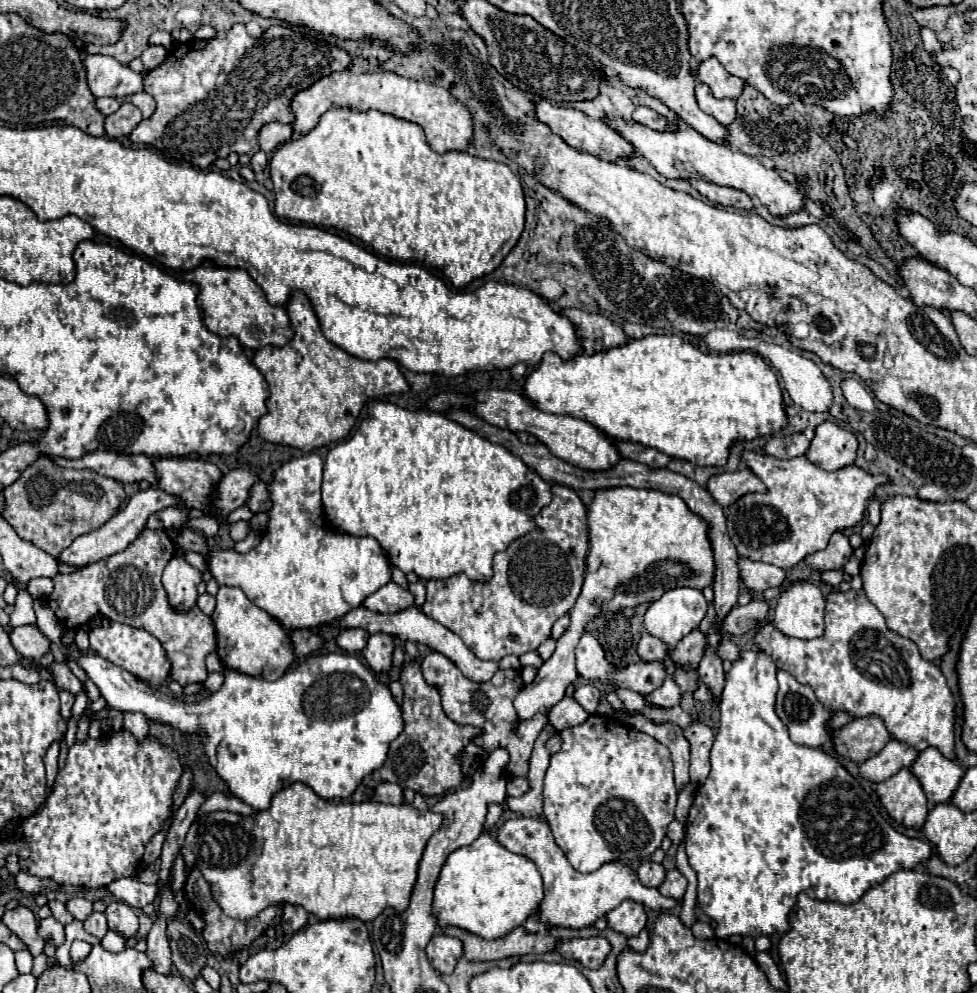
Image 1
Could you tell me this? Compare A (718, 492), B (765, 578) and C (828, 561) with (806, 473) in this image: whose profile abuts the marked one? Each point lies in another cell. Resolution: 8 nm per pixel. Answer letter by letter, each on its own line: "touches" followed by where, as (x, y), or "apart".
A: touches (753, 492)
B: touches (762, 561)
C: touches (824, 547)

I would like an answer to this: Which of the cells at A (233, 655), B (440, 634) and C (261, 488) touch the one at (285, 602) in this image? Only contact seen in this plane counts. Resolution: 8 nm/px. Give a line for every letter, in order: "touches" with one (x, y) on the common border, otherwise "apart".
A: touches (257, 605)
B: touches (347, 613)
C: touches (270, 498)

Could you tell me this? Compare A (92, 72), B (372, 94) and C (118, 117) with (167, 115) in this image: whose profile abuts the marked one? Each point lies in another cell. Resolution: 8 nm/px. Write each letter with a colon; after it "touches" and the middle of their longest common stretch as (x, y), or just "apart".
A: touches (143, 82)
B: touches (309, 87)
C: touches (134, 127)

